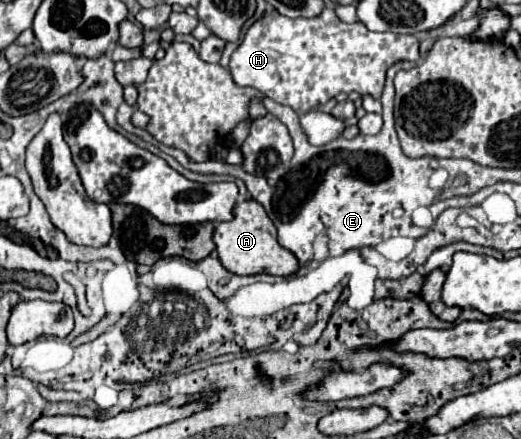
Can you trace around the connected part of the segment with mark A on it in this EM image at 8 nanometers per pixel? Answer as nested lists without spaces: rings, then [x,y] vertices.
[[[255,199],[241,201],[235,205],[233,215],[235,217],[231,221],[219,223],[215,227],[215,235],[213,235],[219,259],[231,273],[235,273],[235,275],[269,273],[269,275],[287,277],[287,275],[293,275],[299,271],[297,257],[277,243],[277,229],[273,225],[273,221],[267,217],[261,203],[257,203]]]

